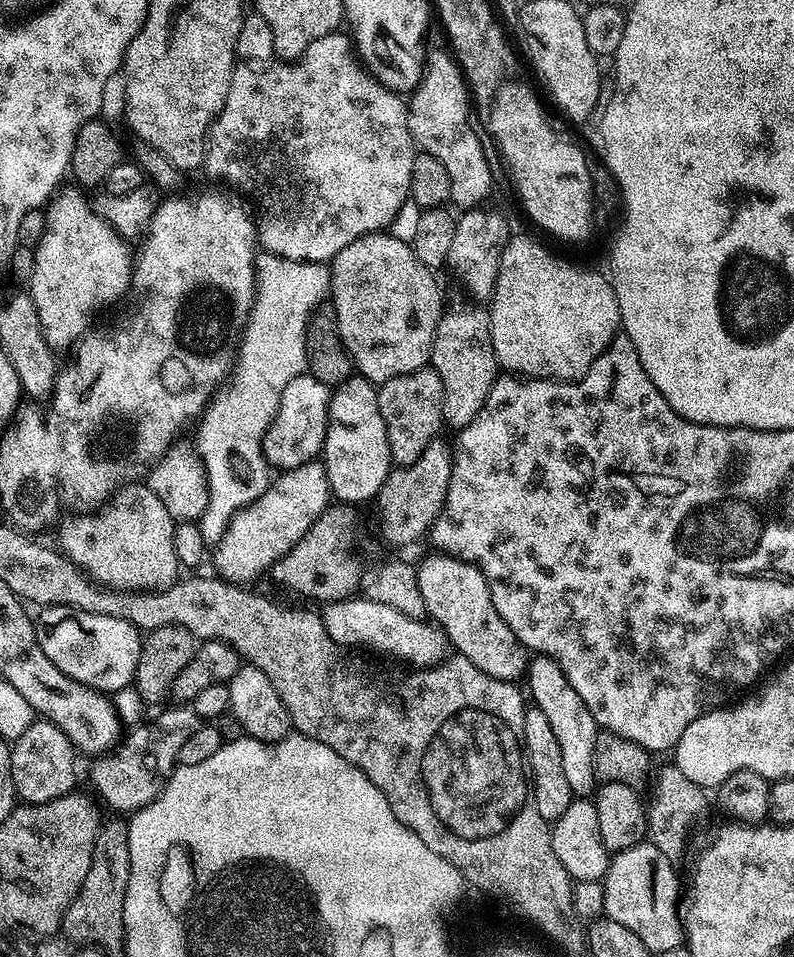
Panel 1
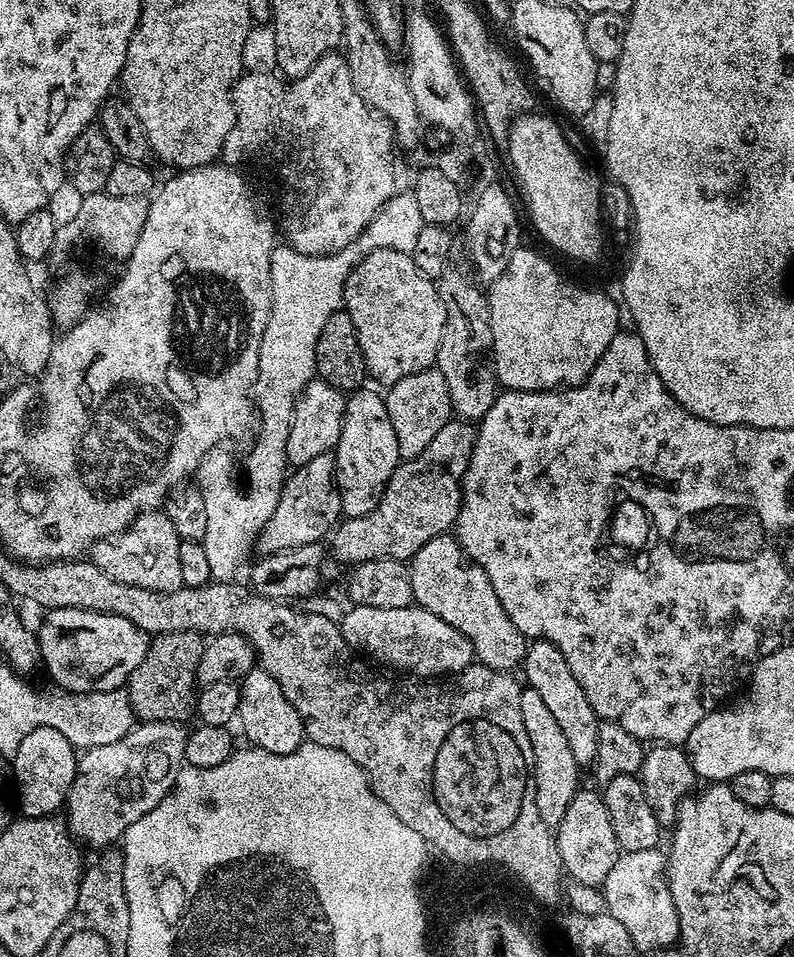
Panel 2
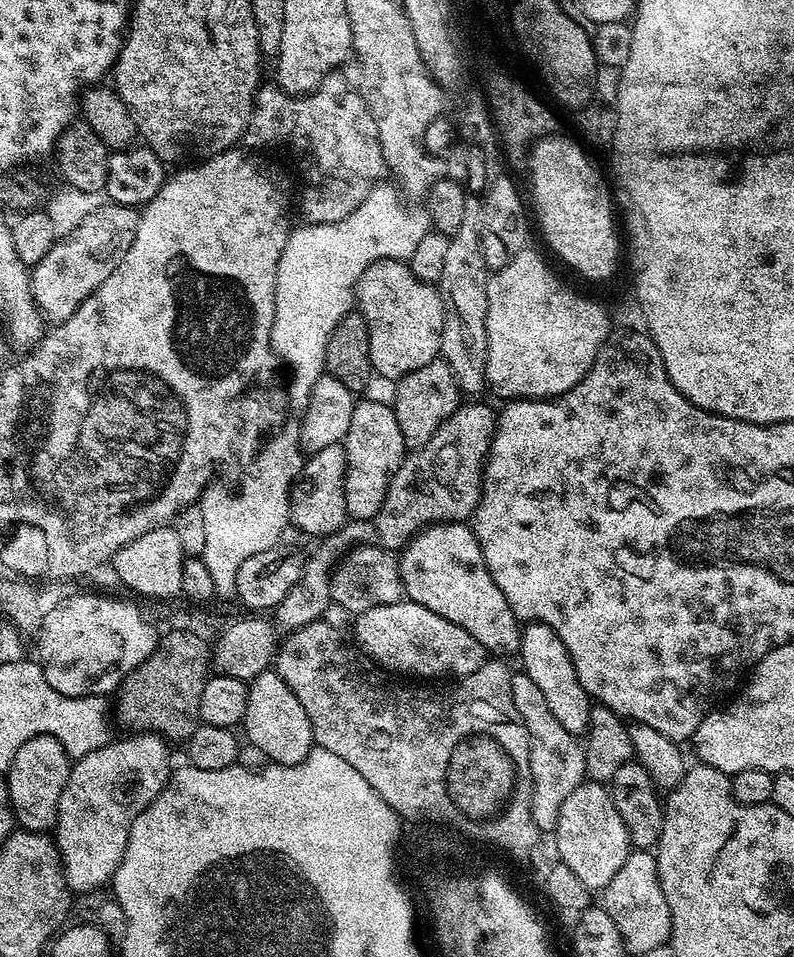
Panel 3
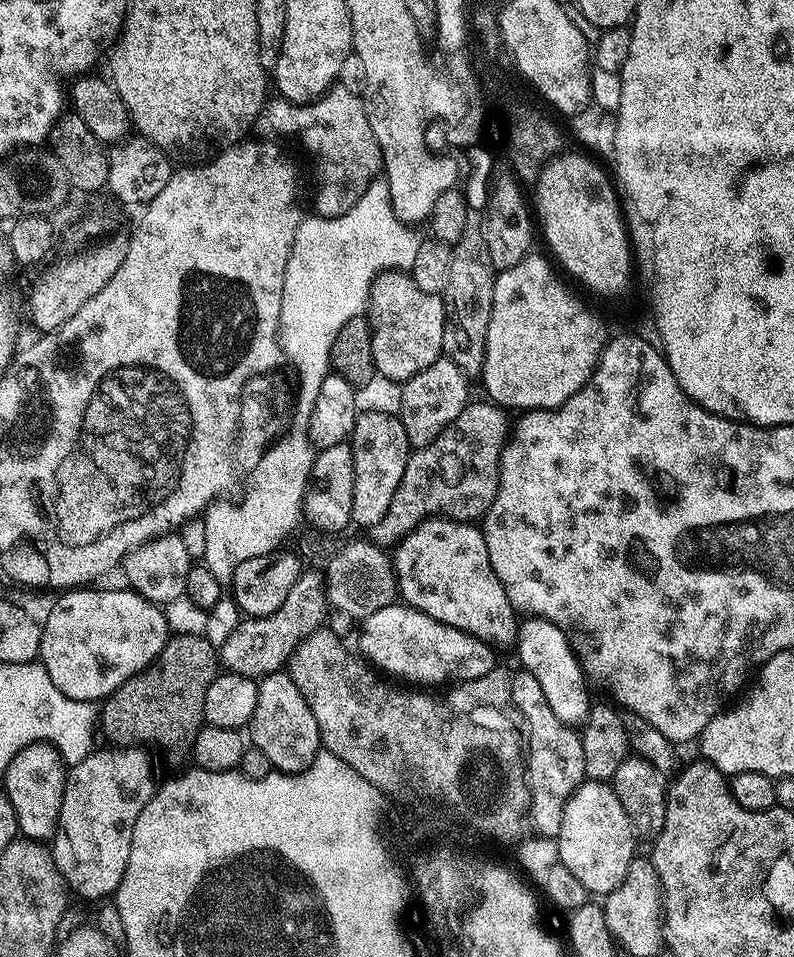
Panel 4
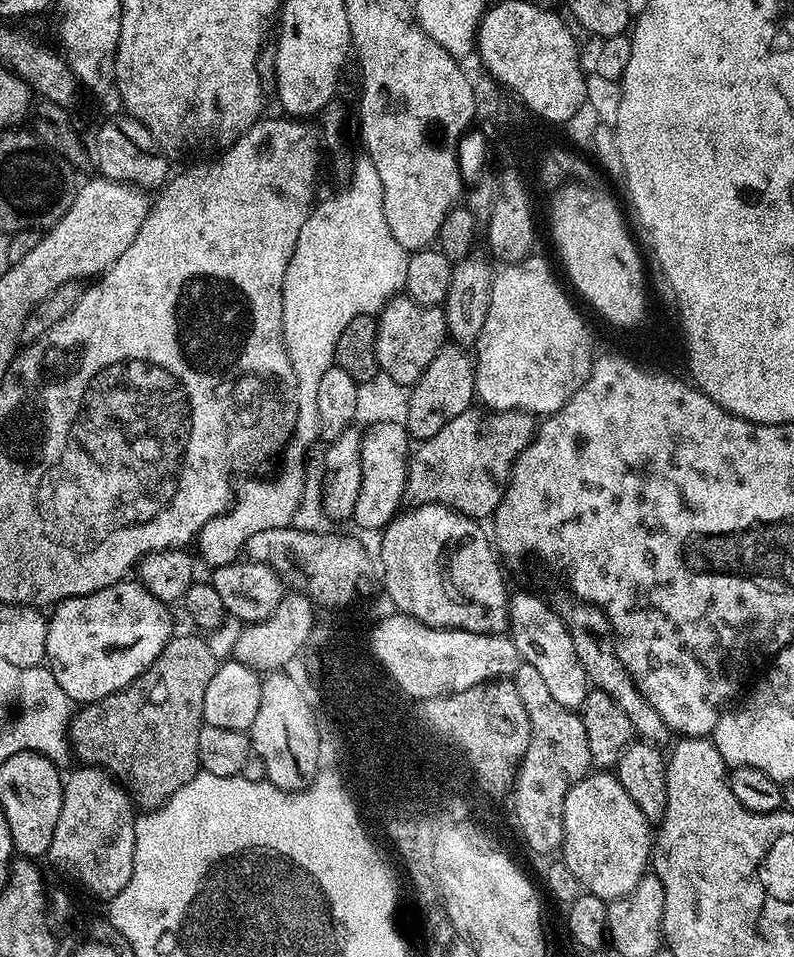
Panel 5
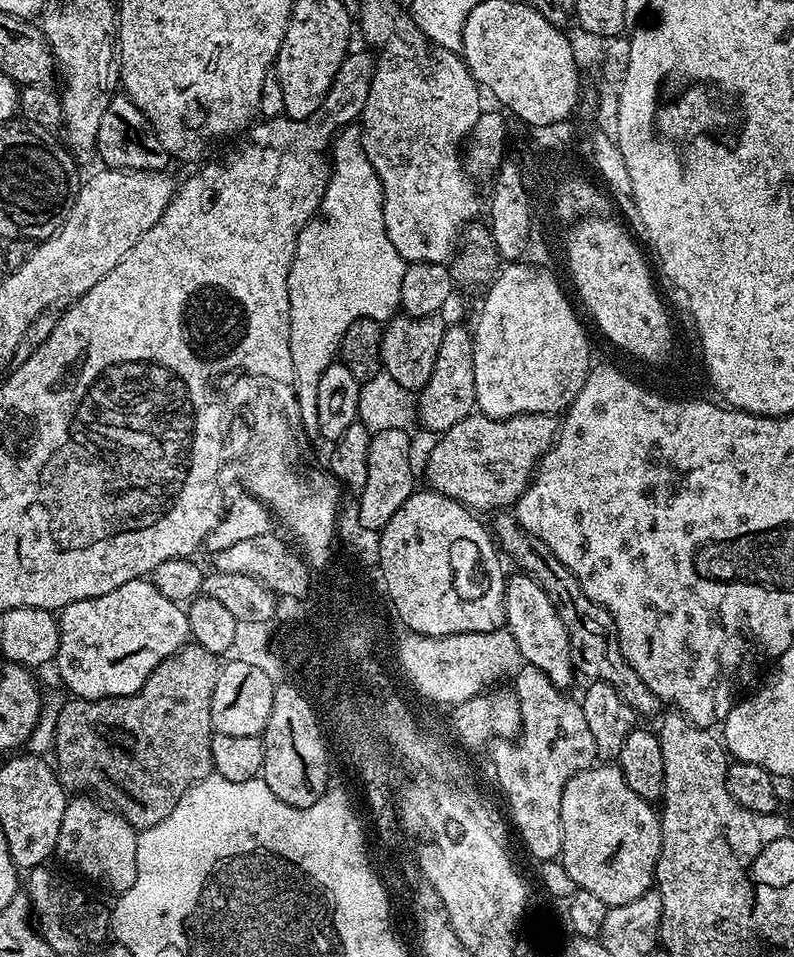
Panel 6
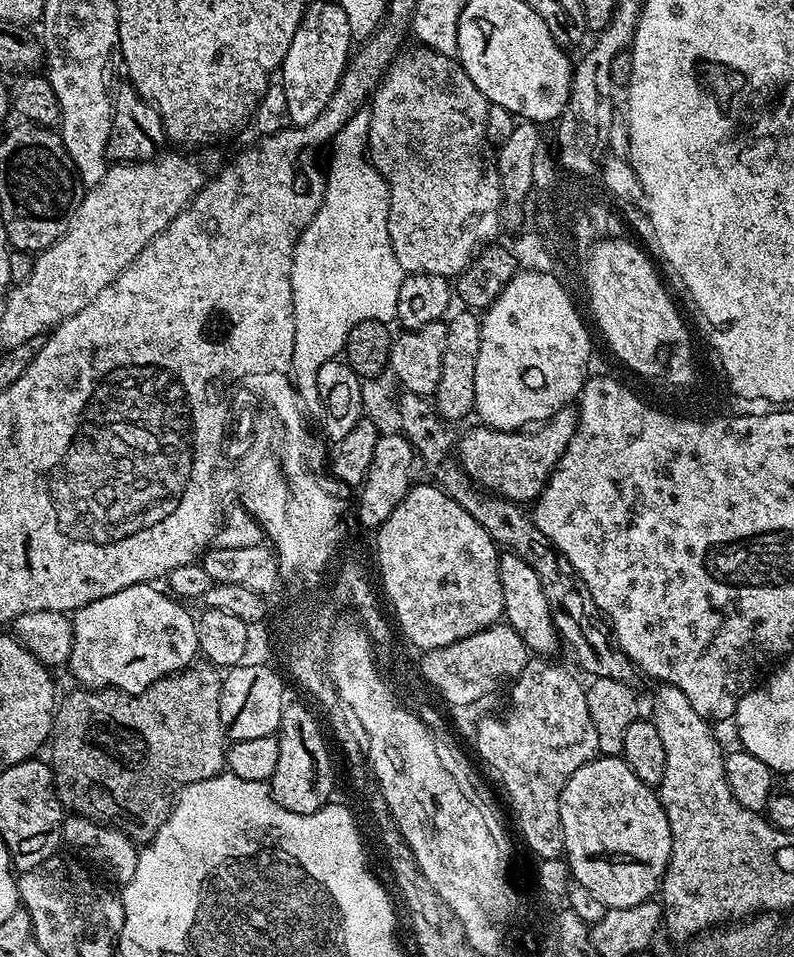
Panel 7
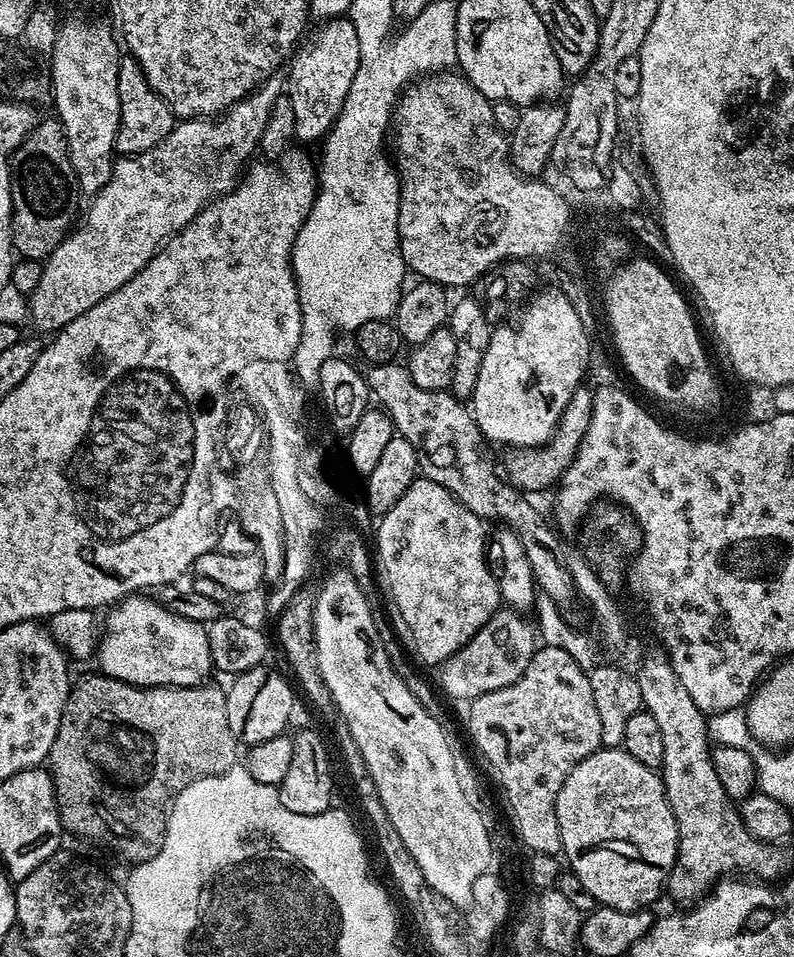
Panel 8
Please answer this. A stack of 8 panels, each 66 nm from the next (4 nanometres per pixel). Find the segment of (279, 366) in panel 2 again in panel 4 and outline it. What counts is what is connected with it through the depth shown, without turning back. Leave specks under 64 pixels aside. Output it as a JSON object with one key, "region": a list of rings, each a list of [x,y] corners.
{"region":[[[383,178],[370,181],[368,189],[346,214],[311,215],[300,221],[286,266],[279,334],[287,363],[294,369],[298,390],[300,386],[294,400],[304,410],[311,410],[314,402],[318,402],[318,390],[322,390],[322,382],[330,375],[332,347],[338,330],[350,318],[365,315],[378,274],[411,270],[422,243],[421,237],[416,237],[412,233],[415,231],[394,214],[390,186]]]}

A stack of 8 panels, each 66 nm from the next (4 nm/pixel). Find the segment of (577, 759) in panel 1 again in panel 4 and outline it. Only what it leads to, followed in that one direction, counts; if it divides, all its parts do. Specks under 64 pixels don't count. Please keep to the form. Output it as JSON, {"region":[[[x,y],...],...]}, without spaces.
{"region":[[[529,615],[519,621],[514,649],[520,655],[519,667],[538,678],[538,686],[542,686],[542,694],[550,710],[554,710],[554,715],[562,718],[562,722],[580,726],[592,709],[594,700],[588,697],[589,681],[577,649],[568,641],[568,636],[569,633],[554,622],[544,620],[541,616]]]}

